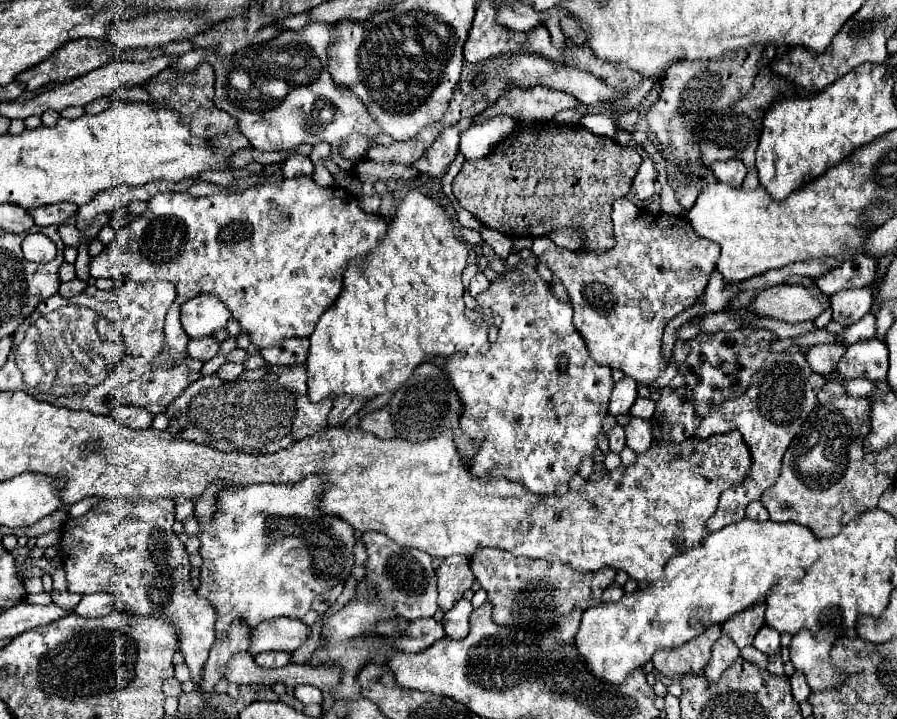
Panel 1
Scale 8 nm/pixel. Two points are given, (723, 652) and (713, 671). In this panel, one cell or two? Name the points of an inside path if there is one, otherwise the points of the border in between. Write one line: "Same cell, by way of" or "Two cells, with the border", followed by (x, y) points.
Same cell, by way of (717, 654)

